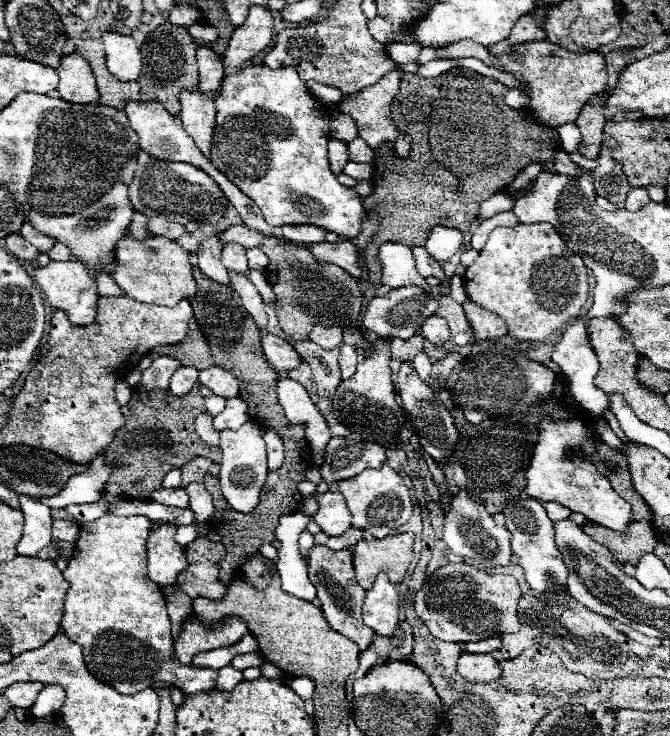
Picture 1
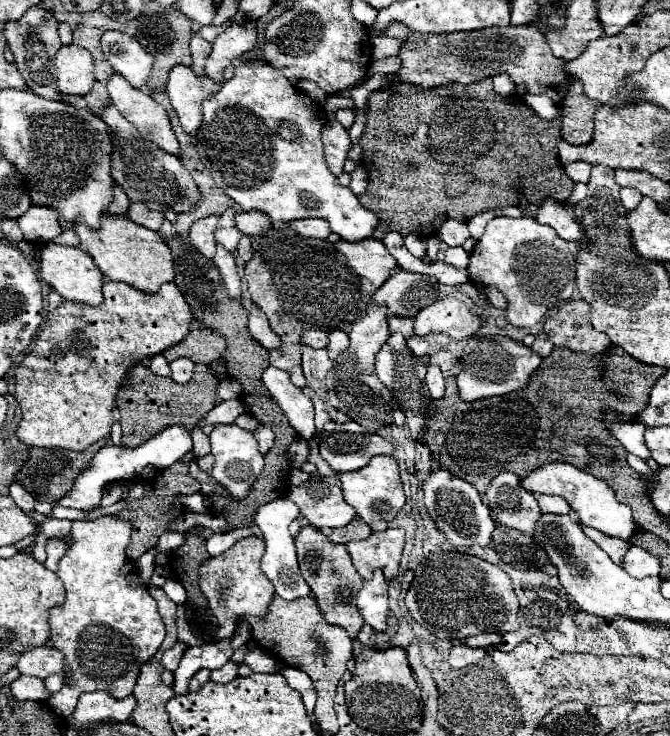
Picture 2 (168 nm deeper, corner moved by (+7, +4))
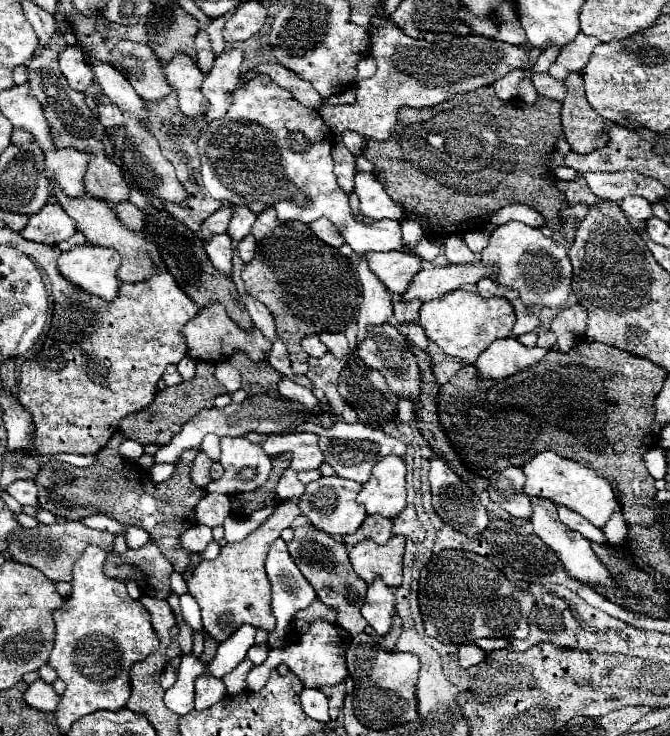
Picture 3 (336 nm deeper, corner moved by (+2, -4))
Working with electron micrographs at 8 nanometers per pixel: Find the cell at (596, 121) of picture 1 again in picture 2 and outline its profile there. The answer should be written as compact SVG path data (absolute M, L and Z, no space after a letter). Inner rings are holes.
M574 80L564 96L564 100L560 102L562 108L562 138L568 144L588 144L592 140L594 134L594 114L596 114L596 106L602 106L600 102L590 100L584 90L582 90L582 82Z

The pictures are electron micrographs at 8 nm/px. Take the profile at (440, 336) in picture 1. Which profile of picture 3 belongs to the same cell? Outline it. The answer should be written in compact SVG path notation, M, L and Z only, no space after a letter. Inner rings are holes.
M453 290L443 300L431 300L419 310L419 324L429 340L433 340L447 356L457 356L469 364L495 340L507 338L515 324L515 312L503 298L481 298L467 290Z

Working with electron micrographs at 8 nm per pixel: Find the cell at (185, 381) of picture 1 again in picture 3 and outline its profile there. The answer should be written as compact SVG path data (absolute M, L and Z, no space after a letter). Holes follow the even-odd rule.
M185 356L185 358L177 364L177 368L179 368L179 374L181 374L183 380L191 380L191 378L195 376L195 362L193 362L189 356Z

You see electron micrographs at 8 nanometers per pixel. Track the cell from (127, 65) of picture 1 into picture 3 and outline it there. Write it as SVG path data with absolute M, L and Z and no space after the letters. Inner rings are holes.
M119 40L109 54L109 62L131 82L143 100L159 100L171 94L163 68L147 44Z

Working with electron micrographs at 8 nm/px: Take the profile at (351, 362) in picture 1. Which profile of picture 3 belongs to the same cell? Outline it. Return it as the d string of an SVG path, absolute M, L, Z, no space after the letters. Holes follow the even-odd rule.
M323 332L321 336L319 336L321 340L323 340L323 344L329 348L329 352L337 358L337 360L343 360L349 352L351 352L351 348L349 348L349 342L347 342L347 338L345 338L345 334L331 334L331 332Z

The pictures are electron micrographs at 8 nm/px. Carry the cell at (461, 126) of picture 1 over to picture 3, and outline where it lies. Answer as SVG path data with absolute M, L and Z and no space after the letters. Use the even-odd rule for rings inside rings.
M483 86L475 92L453 96L439 106L401 108L391 136L387 140L367 140L363 156L375 164L373 174L383 184L389 198L405 210L403 220L417 220L423 232L435 234L435 238L481 230L499 208L509 204L525 204L537 210L545 218L547 228L557 230L563 224L559 212L569 208L565 194L559 192L557 182L547 170L557 140L565 138L559 112L561 102L547 96L537 96L535 104L527 104L521 98L503 102L495 98L491 86Z

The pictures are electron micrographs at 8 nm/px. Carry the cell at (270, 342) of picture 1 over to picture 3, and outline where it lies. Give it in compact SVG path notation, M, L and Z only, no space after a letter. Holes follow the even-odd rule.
M251 296L247 298L245 306L247 306L247 312L249 312L251 318L253 318L255 328L261 330L263 336L265 336L269 342L275 342L275 340L277 340L275 322L273 322L273 316L271 316L271 312L267 310L267 306L263 306L259 300L255 300L255 298L251 298Z

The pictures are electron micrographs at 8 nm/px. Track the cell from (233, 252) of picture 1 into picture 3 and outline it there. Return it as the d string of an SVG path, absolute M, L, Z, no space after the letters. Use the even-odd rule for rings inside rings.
M233 206L233 216L231 216L231 222L227 228L229 238L233 242L241 242L249 234L255 218L257 216L251 214L251 210L247 210L247 206Z

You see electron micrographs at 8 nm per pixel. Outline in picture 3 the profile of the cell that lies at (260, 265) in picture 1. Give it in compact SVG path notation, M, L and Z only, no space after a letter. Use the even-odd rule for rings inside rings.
M251 234L247 238L243 238L243 242L237 244L237 252L243 262L251 262L251 258L255 254L255 238Z

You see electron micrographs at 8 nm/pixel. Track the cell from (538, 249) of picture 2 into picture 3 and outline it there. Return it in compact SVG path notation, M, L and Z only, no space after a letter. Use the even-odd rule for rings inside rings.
M507 222L497 226L491 232L487 248L481 252L483 264L495 268L491 272L491 280L499 282L501 286L513 288L519 292L523 304L527 308L563 308L569 294L571 294L571 276L573 268L567 256L567 250L543 236L539 228L529 228L521 222Z

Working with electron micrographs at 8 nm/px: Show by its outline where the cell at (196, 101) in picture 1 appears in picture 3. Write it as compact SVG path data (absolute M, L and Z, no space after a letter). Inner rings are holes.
M177 54L165 68L165 78L169 86L177 92L179 98L179 110L195 120L207 112L207 98L201 94L201 82L203 72L195 66L191 58L185 58L185 54Z

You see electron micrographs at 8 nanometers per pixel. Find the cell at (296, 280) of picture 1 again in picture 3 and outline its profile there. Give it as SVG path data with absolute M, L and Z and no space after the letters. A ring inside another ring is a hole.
M275 210L259 214L251 234L257 240L255 259L243 265L241 277L247 292L271 310L277 336L287 346L293 374L305 376L307 354L301 348L301 340L323 330L345 332L357 320L363 302L357 276L359 256L343 256L337 248L315 238L303 222L279 222Z

